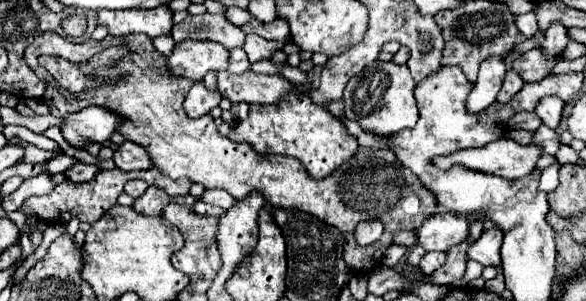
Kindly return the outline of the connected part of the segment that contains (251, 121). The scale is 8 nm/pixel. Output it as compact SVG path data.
M305 92L291 94L275 106L251 106L249 118L239 122L227 136L253 146L257 154L285 154L299 158L313 178L325 178L343 162L349 162L357 152L357 140L347 132L329 110L313 104Z

